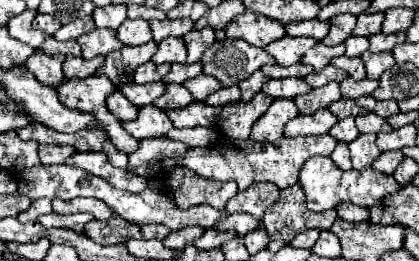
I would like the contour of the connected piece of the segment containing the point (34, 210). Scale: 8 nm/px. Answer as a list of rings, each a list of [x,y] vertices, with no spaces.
[[[40,198],[40,200],[34,200],[30,204],[30,208],[18,216],[18,220],[20,222],[30,222],[30,220],[36,220],[40,214],[50,214],[50,212],[52,212],[50,200],[48,198]]]

